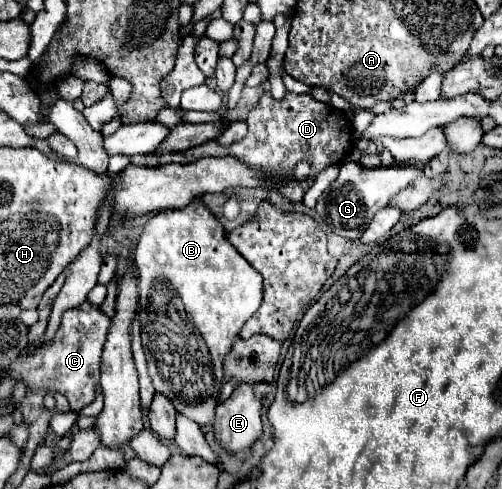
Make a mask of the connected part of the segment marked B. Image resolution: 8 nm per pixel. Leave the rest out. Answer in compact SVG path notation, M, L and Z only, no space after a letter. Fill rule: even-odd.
M198 198L186 208L162 210L150 216L136 246L136 268L142 348L154 388L168 396L180 414L190 416L200 426L208 426L214 420L216 400L224 386L222 360L230 352L244 322L262 304L262 276L242 260L242 254L230 244L220 220Z

